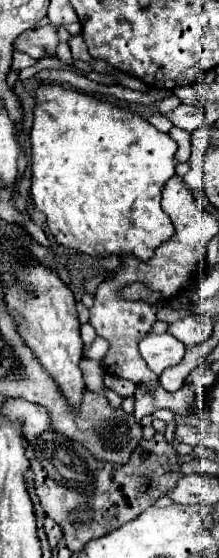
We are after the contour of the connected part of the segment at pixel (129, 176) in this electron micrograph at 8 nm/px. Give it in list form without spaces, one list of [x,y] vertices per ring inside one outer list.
[[[44,84],[36,90],[30,142],[32,200],[34,206],[44,212],[48,230],[58,244],[90,256],[134,254],[140,260],[150,260],[154,250],[172,238],[174,224],[162,210],[160,196],[164,184],[174,176],[174,154],[178,146],[148,120],[84,92],[62,88],[58,84]]]

